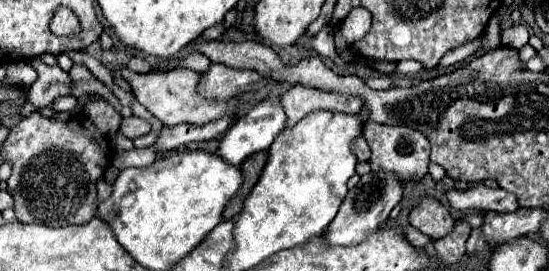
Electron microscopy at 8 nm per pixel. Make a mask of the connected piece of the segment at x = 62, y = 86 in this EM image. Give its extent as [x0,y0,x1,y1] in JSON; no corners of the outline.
[28,59,70,109]

